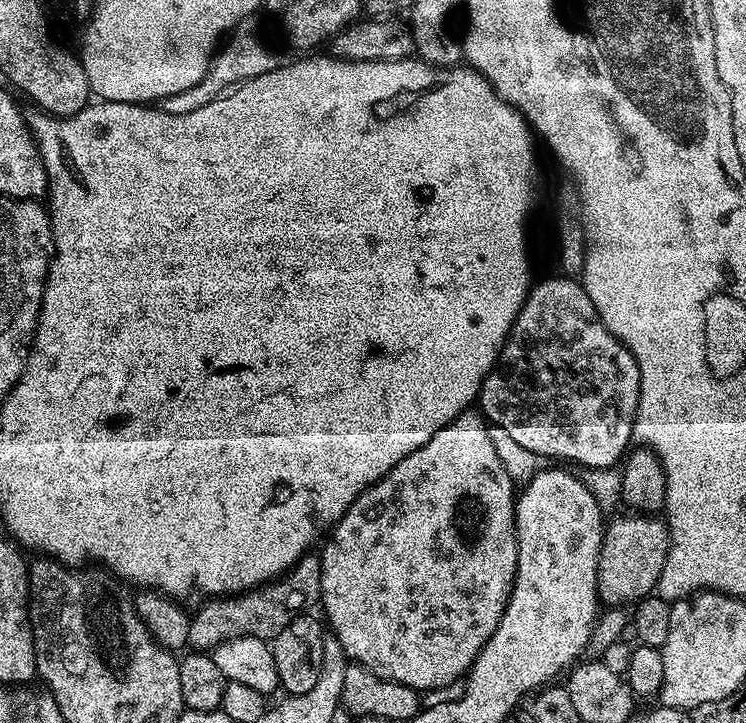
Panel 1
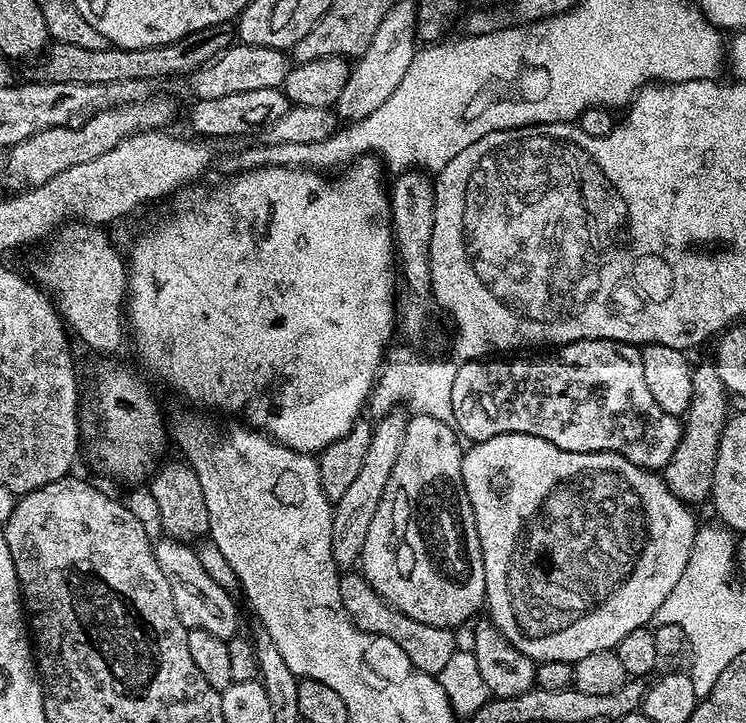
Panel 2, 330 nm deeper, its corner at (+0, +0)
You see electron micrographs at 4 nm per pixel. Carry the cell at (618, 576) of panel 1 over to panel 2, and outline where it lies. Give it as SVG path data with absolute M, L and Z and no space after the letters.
M713 363L698 364L692 371L691 381L694 394L684 416L679 444L671 455L670 462L662 470L665 484L675 496L687 504L707 501L711 497L717 450L730 414L730 396Z

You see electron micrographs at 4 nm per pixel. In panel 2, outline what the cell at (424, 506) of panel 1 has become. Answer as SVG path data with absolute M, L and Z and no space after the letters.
M413 415L409 419L406 426L406 438L402 438L402 450L398 450L398 462L394 462L394 470L390 470L390 482L386 482L386 490L382 494L382 502L378 502L378 510L374 513L374 518L370 521L370 531L366 533L366 546L362 546L362 554L360 555L360 563L358 565L359 571L370 582L370 586L379 594L384 601L392 608L397 608L402 614L406 614L406 618L414 618L414 622L426 622L426 626L438 626L439 628L451 628L453 630L459 629L459 624L464 624L476 611L485 607L486 601L484 595L486 594L486 574L484 573L484 563L482 562L482 546L478 538L478 526L474 518L474 510L470 506L470 498L464 489L464 479L462 478L462 462L464 461L465 449L462 445L461 437L458 435L455 427L451 423L440 422L437 418Z

